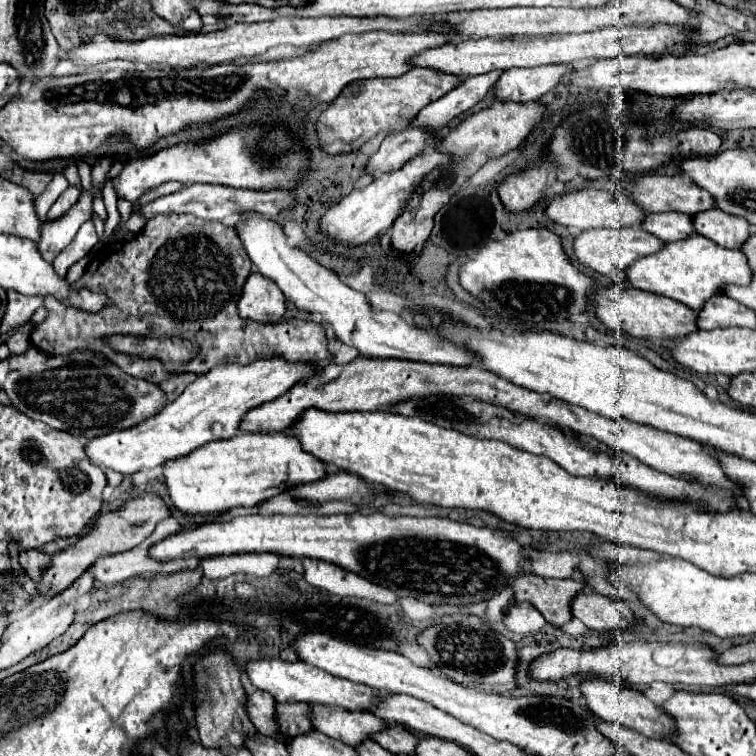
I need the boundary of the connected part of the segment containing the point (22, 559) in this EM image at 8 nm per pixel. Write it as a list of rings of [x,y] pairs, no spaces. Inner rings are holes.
[[[37,549],[21,551],[21,555],[19,555],[19,563],[21,563],[21,567],[25,569],[25,573],[27,573],[31,579],[41,577],[41,569],[45,569],[45,565],[47,565],[49,561],[51,561],[51,555],[41,553],[41,551],[37,551]]]

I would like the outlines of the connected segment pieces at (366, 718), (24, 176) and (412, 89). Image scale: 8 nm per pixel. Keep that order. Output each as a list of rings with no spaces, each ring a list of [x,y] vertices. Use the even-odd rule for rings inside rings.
[[[309,705],[309,707],[313,729],[353,747],[387,727],[383,719],[367,711],[353,713],[347,709],[337,709],[335,705]]]
[[[23,169],[11,171],[11,179],[15,183],[19,183],[21,187],[31,189],[35,197],[39,197],[45,191],[51,177],[53,177],[53,173],[47,173],[47,171],[23,171]]]
[[[409,69],[401,77],[353,81],[319,115],[315,123],[319,147],[329,155],[351,153],[357,151],[365,141],[377,137],[381,131],[391,133],[397,129],[407,129],[423,107],[449,93],[459,81],[461,79],[455,75],[445,75],[433,69]]]

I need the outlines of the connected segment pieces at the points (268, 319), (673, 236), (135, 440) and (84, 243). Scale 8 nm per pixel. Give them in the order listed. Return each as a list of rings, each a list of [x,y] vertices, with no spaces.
[[[251,273],[237,303],[239,315],[257,323],[279,323],[287,311],[283,291],[261,273]]]
[[[669,211],[669,213],[647,213],[645,219],[641,221],[641,229],[647,233],[653,233],[655,237],[659,237],[665,243],[679,241],[679,239],[685,239],[691,233],[695,233],[689,215],[673,213],[673,211]]]
[[[281,357],[259,359],[249,365],[225,363],[205,375],[197,375],[197,379],[189,383],[185,391],[157,415],[141,421],[135,427],[113,431],[93,439],[87,445],[87,455],[93,465],[101,469],[111,467],[123,475],[133,475],[141,469],[159,467],[165,461],[189,455],[193,449],[199,449],[209,441],[233,437],[239,429],[241,417],[249,409],[281,397],[297,381],[311,377],[315,371],[315,365],[289,363]]]
[[[92,220],[85,221],[85,225],[81,225],[79,233],[75,235],[75,239],[63,249],[63,253],[59,253],[55,257],[53,266],[57,269],[57,273],[61,277],[65,277],[69,267],[75,265],[79,259],[83,259],[98,242],[99,237]]]

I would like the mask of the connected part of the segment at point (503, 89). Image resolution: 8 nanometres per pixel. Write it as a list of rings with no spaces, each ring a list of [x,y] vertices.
[[[543,65],[531,69],[509,69],[501,73],[499,81],[493,87],[493,95],[499,101],[513,103],[529,103],[541,99],[549,93],[563,75],[567,75],[571,65]]]

